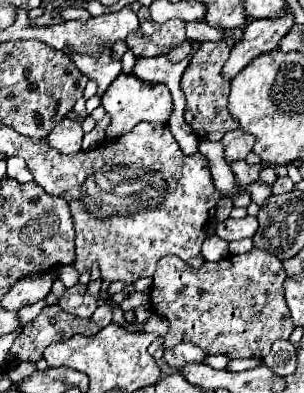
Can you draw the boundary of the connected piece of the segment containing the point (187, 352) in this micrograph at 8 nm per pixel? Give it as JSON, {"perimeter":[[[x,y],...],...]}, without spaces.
{"perimeter":[[[177,344],[175,348],[165,350],[165,360],[175,372],[181,372],[181,368],[187,364],[203,364],[205,358],[207,354],[203,354],[203,350],[199,350],[195,344]]]}

